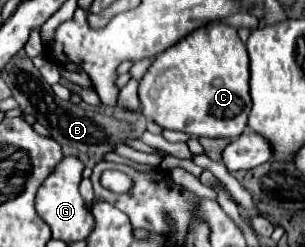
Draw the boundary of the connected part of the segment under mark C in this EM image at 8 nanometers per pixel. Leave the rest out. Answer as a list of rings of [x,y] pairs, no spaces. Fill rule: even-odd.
[[[220,20],[210,22],[154,58],[140,80],[142,114],[162,128],[180,130],[196,138],[238,138],[252,108],[248,78],[248,54],[236,28]]]

